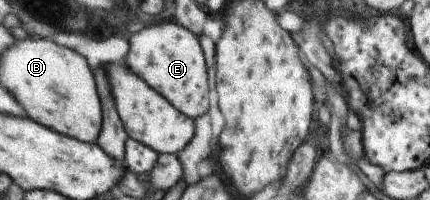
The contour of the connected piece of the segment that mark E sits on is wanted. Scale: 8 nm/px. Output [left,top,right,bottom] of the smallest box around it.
[123,20,207,119]

